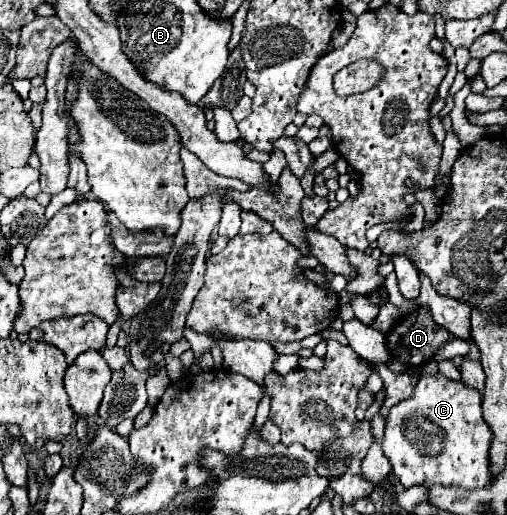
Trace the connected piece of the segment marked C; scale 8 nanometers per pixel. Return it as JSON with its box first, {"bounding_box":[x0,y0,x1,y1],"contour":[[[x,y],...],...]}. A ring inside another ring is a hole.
{"bounding_box":[381,374,491,490],"contour":[[[441,374],[419,376],[413,394],[389,410],[381,448],[393,466],[393,474],[405,488],[411,488],[415,484],[421,486],[443,484],[475,490],[491,484],[491,474],[487,466],[487,448],[491,448],[491,430],[483,422],[481,394],[477,390],[469,390],[469,386],[465,386],[463,382],[449,380]]]}

